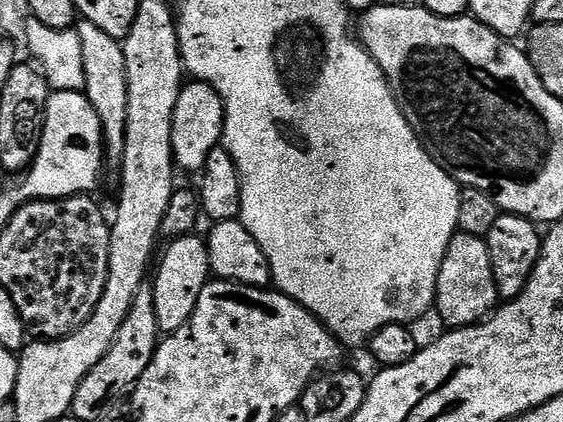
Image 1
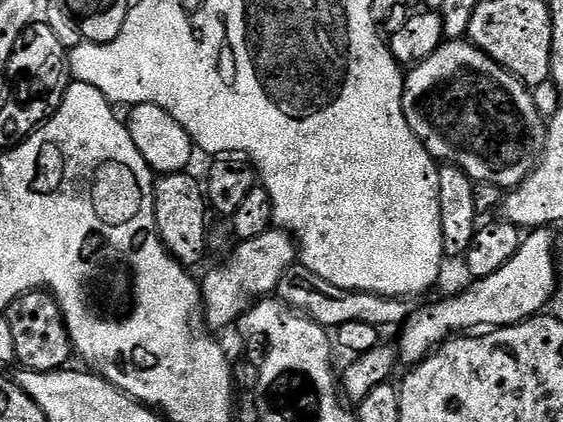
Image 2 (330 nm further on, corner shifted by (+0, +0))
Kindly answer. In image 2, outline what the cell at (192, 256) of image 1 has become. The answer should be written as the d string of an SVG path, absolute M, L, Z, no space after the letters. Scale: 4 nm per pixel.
M191 171L175 172L160 176L154 183L154 214L158 234L166 250L178 263L193 266L204 256L208 248L208 216L210 209L203 183L191 176Z

